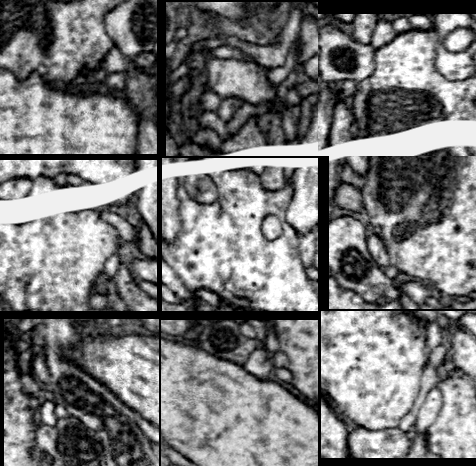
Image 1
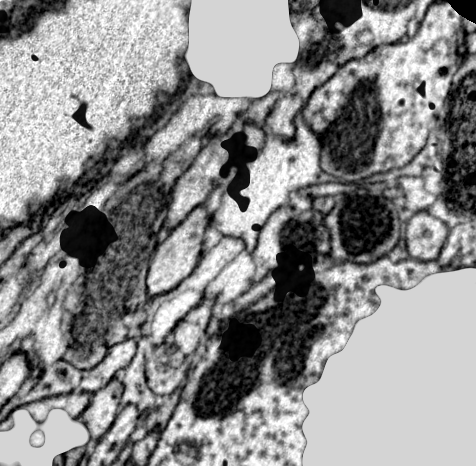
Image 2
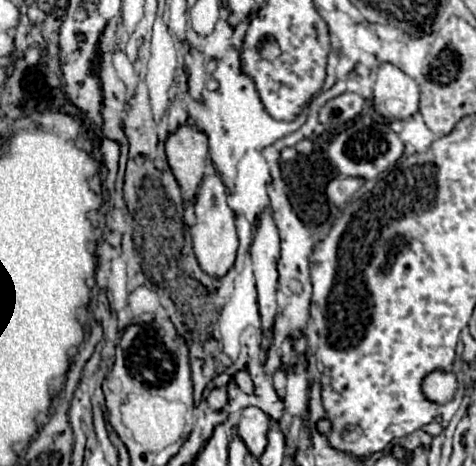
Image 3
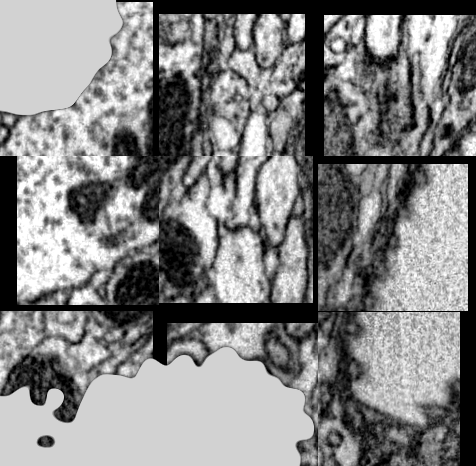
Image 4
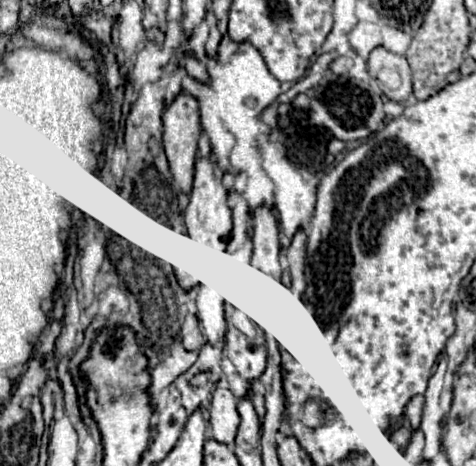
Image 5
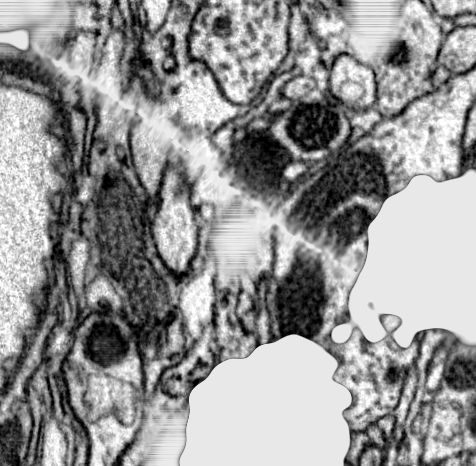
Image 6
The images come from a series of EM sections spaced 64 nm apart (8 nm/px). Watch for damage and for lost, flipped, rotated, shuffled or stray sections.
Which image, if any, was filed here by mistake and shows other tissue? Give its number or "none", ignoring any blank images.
1

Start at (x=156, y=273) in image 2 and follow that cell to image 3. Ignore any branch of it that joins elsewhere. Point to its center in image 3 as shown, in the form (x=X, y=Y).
(x=215, y=239)

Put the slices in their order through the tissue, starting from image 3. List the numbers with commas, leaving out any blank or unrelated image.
3, 6, 5, 4, 2

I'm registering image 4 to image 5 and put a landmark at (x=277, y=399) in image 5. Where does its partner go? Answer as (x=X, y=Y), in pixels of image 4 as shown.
(x=209, y=51)

